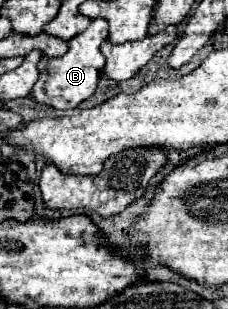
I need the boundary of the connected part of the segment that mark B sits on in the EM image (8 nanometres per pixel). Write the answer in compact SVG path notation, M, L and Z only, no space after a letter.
M98 18L92 20L92 24L78 34L74 40L68 42L68 52L60 58L46 58L42 56L38 62L40 78L32 88L32 98L40 104L58 108L58 110L72 110L76 108L82 100L90 98L96 90L98 78L100 78L100 68L104 66L104 56L100 52L100 44L108 38L108 26L106 20Z

